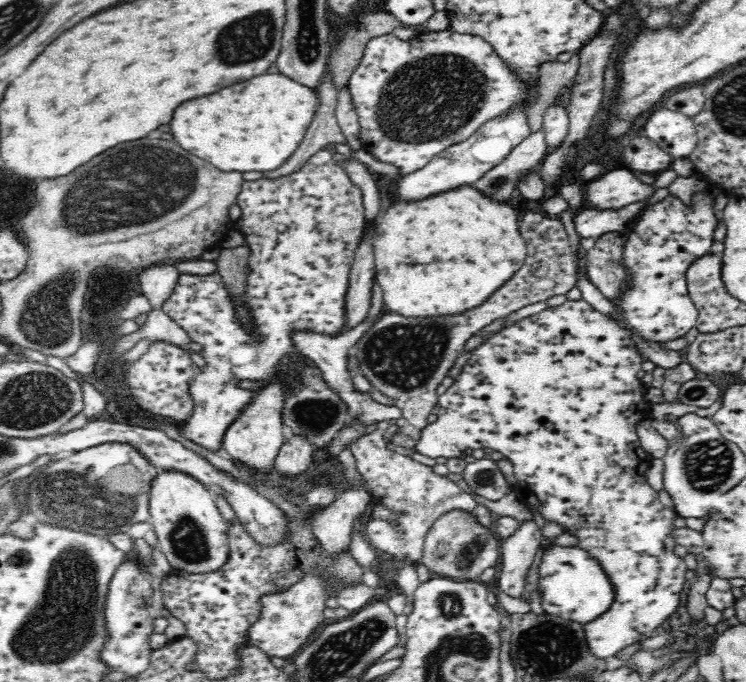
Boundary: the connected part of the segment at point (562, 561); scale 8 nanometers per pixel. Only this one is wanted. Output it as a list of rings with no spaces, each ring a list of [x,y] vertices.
[[[553,544],[544,548],[537,573],[535,592],[539,594],[540,604],[545,614],[585,625],[606,614],[606,610],[610,610],[610,606],[614,604],[614,583],[610,581],[610,575],[604,572],[602,563],[582,547]]]

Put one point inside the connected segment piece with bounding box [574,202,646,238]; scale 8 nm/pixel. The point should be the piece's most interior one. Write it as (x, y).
(590, 221)

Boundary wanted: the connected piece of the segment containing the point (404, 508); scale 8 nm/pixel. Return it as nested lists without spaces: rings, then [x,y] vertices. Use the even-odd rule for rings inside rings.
[[[373,431],[362,436],[360,440],[356,440],[350,446],[350,451],[356,459],[357,469],[365,478],[366,488],[372,500],[391,510],[395,516],[391,521],[390,519],[378,519],[378,517],[370,518],[366,524],[366,532],[362,535],[365,542],[382,558],[384,558],[383,555],[387,555],[391,556],[392,560],[400,562],[411,560],[418,563],[423,556],[426,535],[440,516],[444,516],[452,510],[461,510],[472,515],[476,512],[477,503],[470,493],[466,493],[466,490],[462,489],[457,482],[449,480],[446,475],[441,476],[434,472],[432,467],[420,464],[409,456],[400,454],[400,452],[390,450],[382,437],[382,432]]]

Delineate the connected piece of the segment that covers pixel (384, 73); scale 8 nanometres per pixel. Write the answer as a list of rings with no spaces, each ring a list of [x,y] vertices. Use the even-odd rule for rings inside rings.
[[[446,28],[444,31],[430,31],[428,33],[420,33],[414,35],[409,40],[401,40],[396,36],[390,34],[384,34],[382,36],[372,37],[364,45],[362,51],[362,58],[351,77],[348,80],[350,87],[350,93],[352,93],[352,99],[354,99],[354,107],[356,107],[356,113],[358,113],[358,120],[360,123],[360,142],[361,147],[372,154],[376,160],[384,162],[384,164],[392,164],[398,168],[397,174],[407,175],[411,172],[420,170],[423,166],[426,166],[433,158],[436,158],[438,154],[444,152],[446,148],[454,146],[460,142],[464,142],[467,138],[470,138],[474,132],[479,128],[482,128],[486,122],[490,120],[496,120],[496,118],[502,118],[502,116],[510,116],[514,110],[518,110],[520,106],[532,106],[538,102],[538,88],[534,85],[528,85],[514,67],[510,67],[506,61],[502,60],[502,57],[496,53],[496,49],[492,47],[490,42],[486,42],[482,37],[473,34],[460,34],[452,30],[452,28]]]

